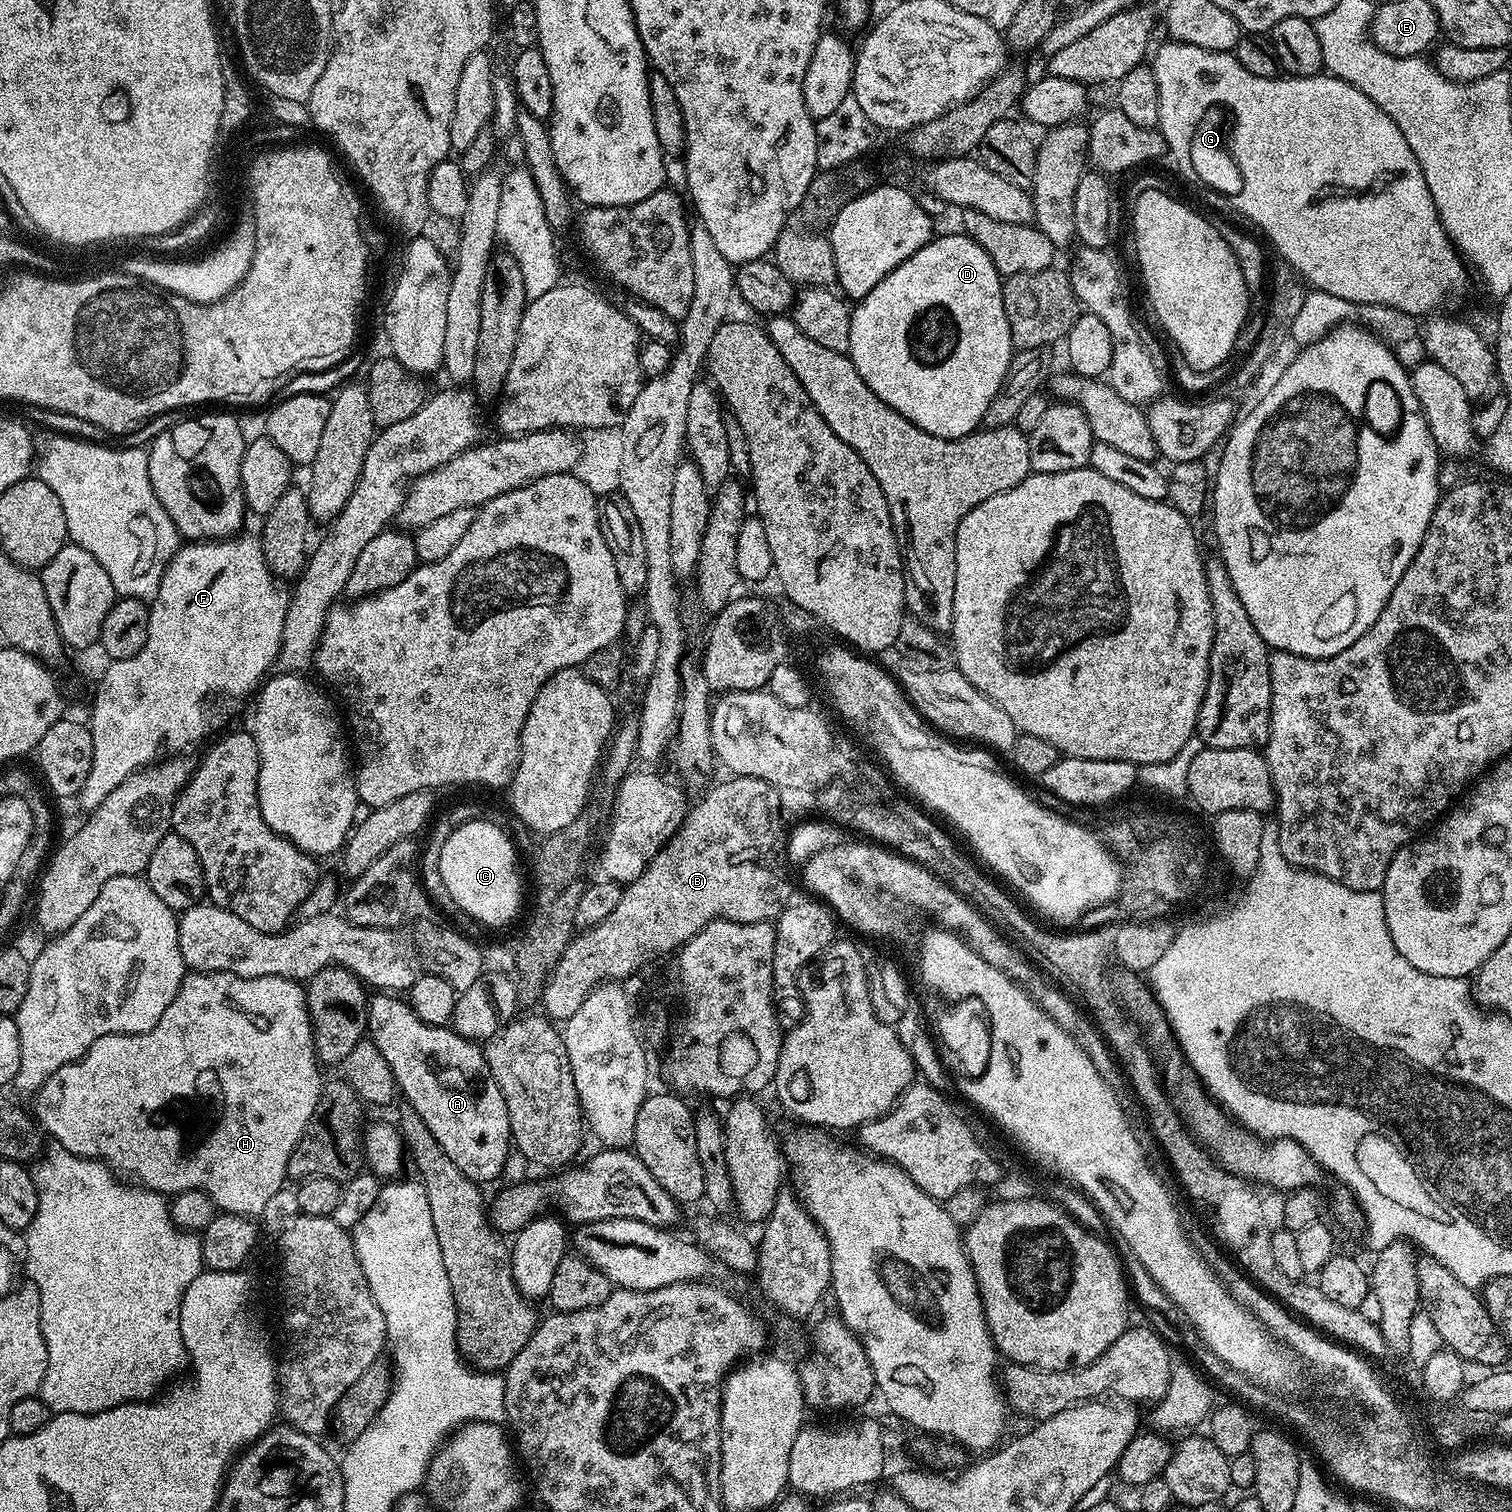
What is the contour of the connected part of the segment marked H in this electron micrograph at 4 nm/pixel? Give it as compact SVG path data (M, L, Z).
M189 971L174 1002L170 1002L170 1006L166 1006L166 1014L158 1018L158 1026L145 1032L111 1032L109 1036L98 1038L84 1056L58 1069L35 1093L34 1116L43 1131L48 1131L56 1139L53 1141L59 1147L70 1150L76 1156L103 1160L113 1172L137 1185L165 1194L198 1190L207 1194L220 1212L260 1218L268 1203L279 1194L284 1180L289 1179L290 1154L294 1154L294 1146L298 1146L310 1118L321 1107L320 1071L322 1068L316 1058L312 1019L303 983L277 976L242 978L229 972Z

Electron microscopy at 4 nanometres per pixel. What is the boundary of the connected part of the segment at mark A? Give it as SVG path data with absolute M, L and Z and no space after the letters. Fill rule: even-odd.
M376 994L369 999L367 1035L374 1042L374 1046L378 1046L378 1050L382 1050L382 1058L386 1058L386 1062L390 1062L390 1070L396 1079L399 1095L405 1096L408 1099L405 1100L407 1107L413 1108L418 1114L418 1118L422 1118L422 1122L426 1122L426 1126L430 1129L430 1134L434 1134L438 1146L442 1146L442 1150L446 1150L446 1158L450 1158L450 1162L454 1162L454 1166L458 1166L458 1170L462 1170L462 1174L466 1174L466 1178L476 1181L481 1186L487 1186L491 1180L498 1179L503 1174L504 1167L508 1164L508 1148L510 1152L512 1131L510 1130L510 1118L506 1110L506 1102L502 1098L502 1090L498 1086L498 1082L492 1077L488 1063L484 1061L481 1045L460 1036L451 1027L422 1022L414 1014L414 1010L408 1004L407 999L396 994Z

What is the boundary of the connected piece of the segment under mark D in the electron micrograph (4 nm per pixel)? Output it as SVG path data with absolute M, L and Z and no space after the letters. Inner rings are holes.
M963 234L939 236L929 240L926 246L922 246L922 250L906 258L906 262L902 262L890 274L886 274L886 278L882 278L878 286L874 286L874 290L870 290L870 294L866 294L864 299L852 308L850 346L847 355L852 357L858 374L862 374L862 382L866 382L866 386L870 386L870 390L874 390L874 394L878 394L878 398L886 402L886 406L898 410L898 414L914 422L914 426L918 426L923 432L929 432L947 440L957 440L963 436L969 436L981 427L986 406L994 402L994 394L998 394L998 390L1004 385L1004 379L1009 374L1014 349L1010 338L1010 322L1004 309L1002 277L1000 271L994 266L994 262L990 262L990 254L986 254L986 250L982 250L982 246L978 246L978 242L974 242L969 236Z

